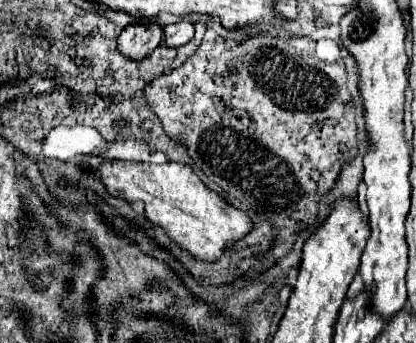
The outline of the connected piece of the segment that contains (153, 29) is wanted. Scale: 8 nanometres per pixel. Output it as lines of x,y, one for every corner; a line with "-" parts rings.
158,23
128,25
118,37
118,51
128,59
144,59
162,43
162,27

